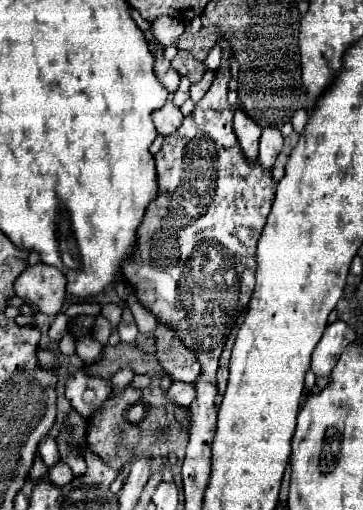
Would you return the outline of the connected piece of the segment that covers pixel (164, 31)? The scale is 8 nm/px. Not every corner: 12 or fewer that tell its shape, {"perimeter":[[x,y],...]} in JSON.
{"perimeter":[[162,16],[152,22],[152,32],[162,46],[176,46],[186,26]]}

